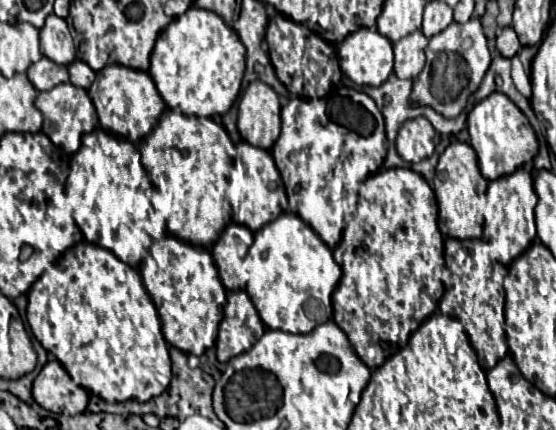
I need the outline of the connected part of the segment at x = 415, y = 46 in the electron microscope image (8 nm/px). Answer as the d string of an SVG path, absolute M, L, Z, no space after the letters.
M416 30L402 40L394 42L394 74L398 78L414 80L422 68L424 68L424 48L428 44L428 38Z

